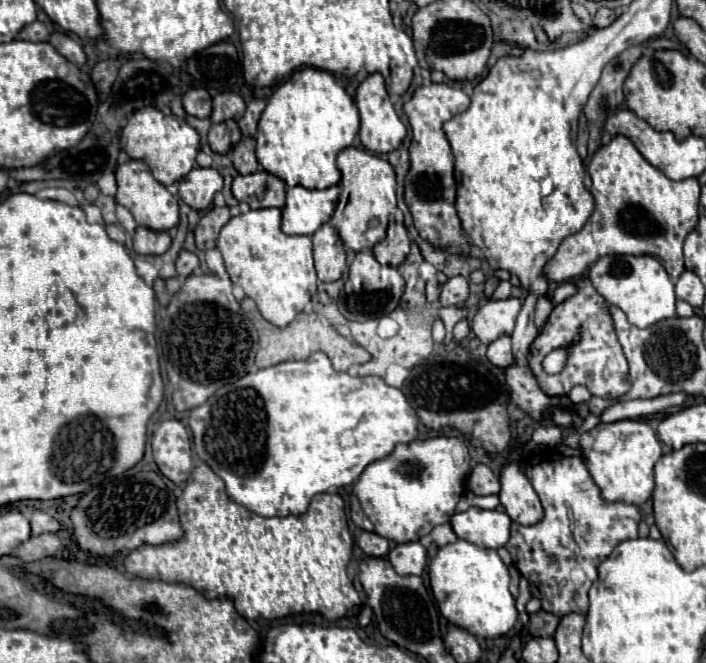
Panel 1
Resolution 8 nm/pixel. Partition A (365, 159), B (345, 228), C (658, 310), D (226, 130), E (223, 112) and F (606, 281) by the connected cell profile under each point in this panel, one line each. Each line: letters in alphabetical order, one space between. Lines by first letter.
A B
C F
D
E

